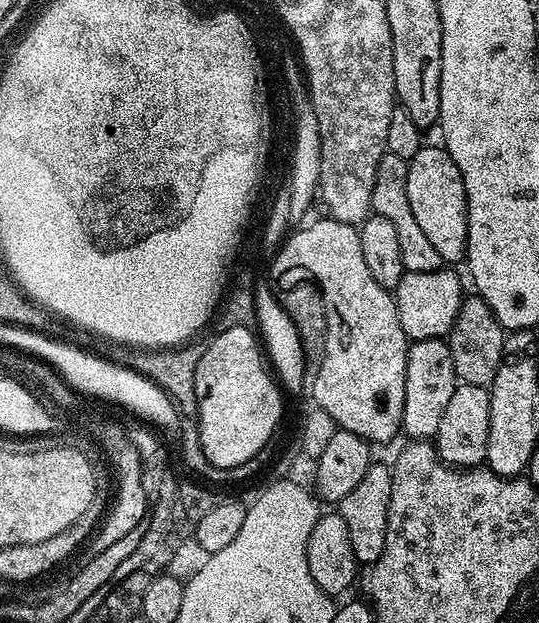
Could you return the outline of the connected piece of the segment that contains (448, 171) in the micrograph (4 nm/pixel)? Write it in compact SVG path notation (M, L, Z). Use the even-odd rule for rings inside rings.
M422 144L421 150L409 160L409 170L407 171L407 199L411 203L411 211L418 221L419 227L427 235L427 240L435 246L435 251L439 251L442 262L453 263L449 261L466 260L467 251L467 191L463 187L463 175L459 167L455 167L455 159L440 144L429 145Z

